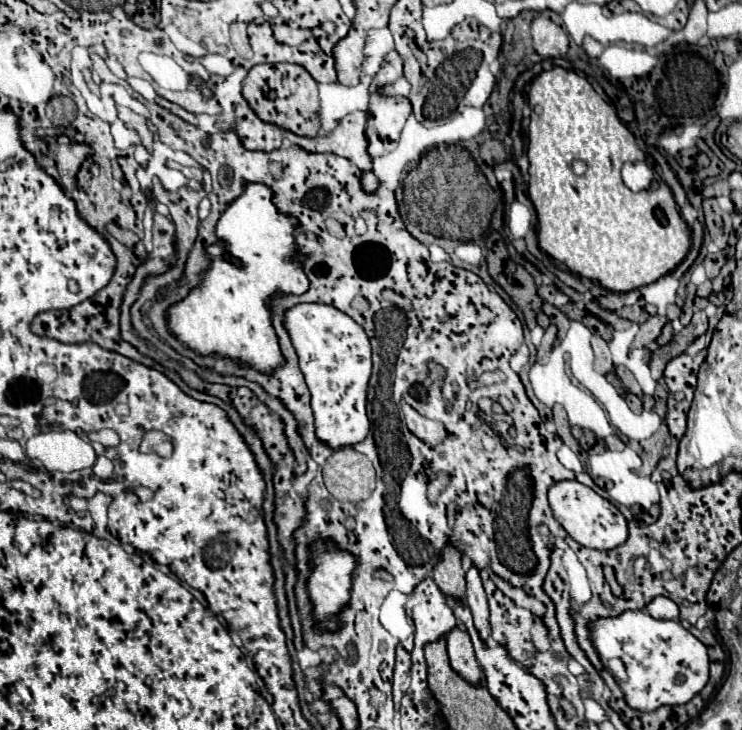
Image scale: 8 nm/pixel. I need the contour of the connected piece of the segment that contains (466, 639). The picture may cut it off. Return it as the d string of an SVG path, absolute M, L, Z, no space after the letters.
M453 627L447 633L447 651L449 651L451 667L455 667L455 671L459 671L459 675L463 675L463 679L467 679L469 683L479 683L483 671L477 663L471 637L465 629Z

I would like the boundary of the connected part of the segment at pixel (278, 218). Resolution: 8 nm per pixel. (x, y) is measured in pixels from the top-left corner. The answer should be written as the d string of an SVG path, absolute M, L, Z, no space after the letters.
M245 183L243 193L227 205L223 215L217 221L217 241L205 249L211 263L203 271L197 291L189 291L187 297L169 305L167 309L167 327L169 331L191 351L199 355L213 355L213 357L231 357L239 359L241 363L251 363L263 375L273 375L277 367L285 365L285 357L279 347L277 333L271 323L273 309L267 305L273 295L301 295L309 291L309 279L303 271L303 263L299 257L299 247L295 243L295 229L301 225L297 217L281 213L273 203L275 191L265 183Z

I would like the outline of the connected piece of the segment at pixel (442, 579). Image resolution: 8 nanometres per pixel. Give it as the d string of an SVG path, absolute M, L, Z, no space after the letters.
M445 545L439 563L433 569L433 579L445 595L465 595L465 571L461 565L461 551L453 545Z

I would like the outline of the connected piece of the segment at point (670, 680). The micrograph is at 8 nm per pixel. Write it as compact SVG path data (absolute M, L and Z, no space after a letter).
M625 611L619 617L597 619L591 631L599 657L619 657L625 663L629 679L621 687L633 709L655 711L661 705L683 705L709 681L707 649L679 621L653 619L643 611Z

